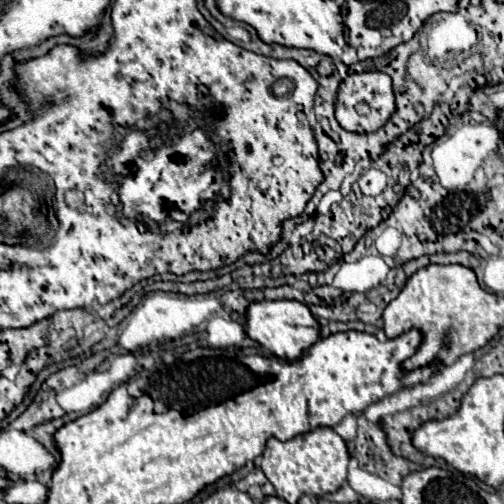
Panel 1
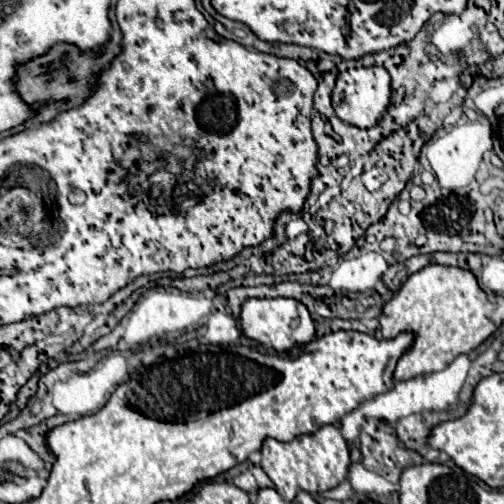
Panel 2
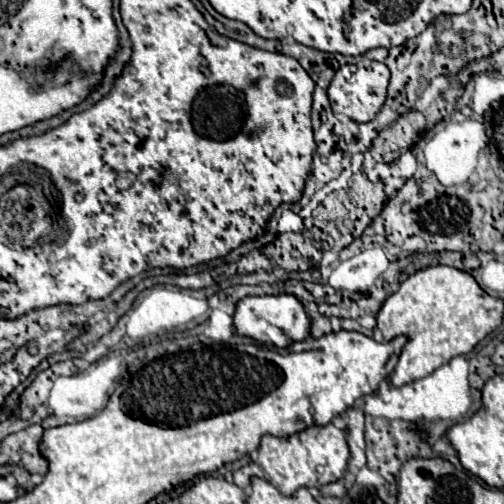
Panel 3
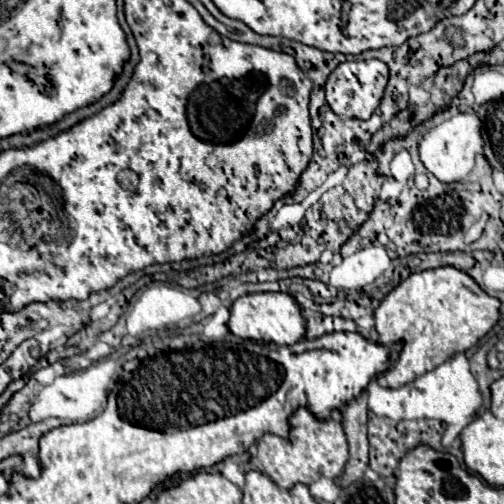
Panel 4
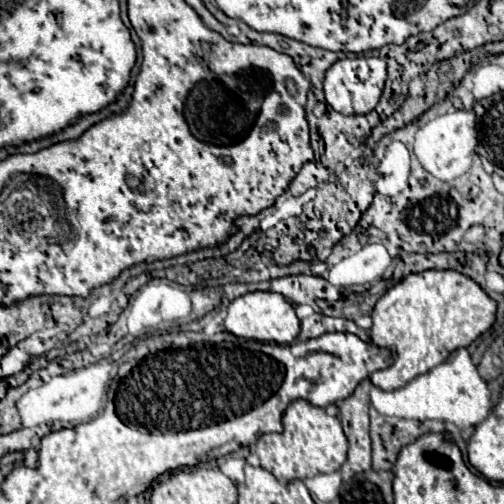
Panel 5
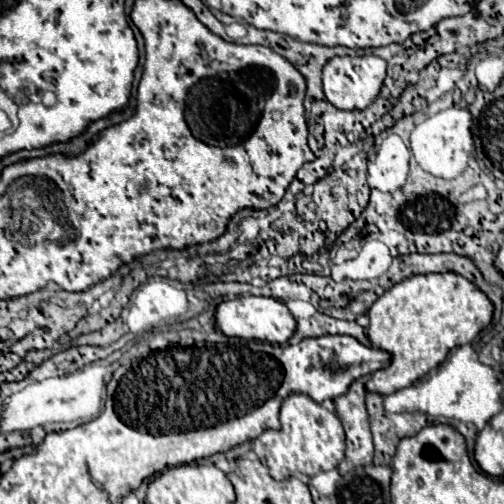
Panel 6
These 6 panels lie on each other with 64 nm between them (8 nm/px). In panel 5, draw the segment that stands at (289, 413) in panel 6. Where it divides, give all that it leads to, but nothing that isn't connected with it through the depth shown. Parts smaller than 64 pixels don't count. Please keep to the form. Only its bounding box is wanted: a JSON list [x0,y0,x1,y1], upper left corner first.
[256,400,348,484]

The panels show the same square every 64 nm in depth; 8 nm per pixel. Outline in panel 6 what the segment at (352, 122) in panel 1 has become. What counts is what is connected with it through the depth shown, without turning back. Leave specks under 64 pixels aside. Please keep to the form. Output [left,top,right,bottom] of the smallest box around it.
[322,54,386,110]

